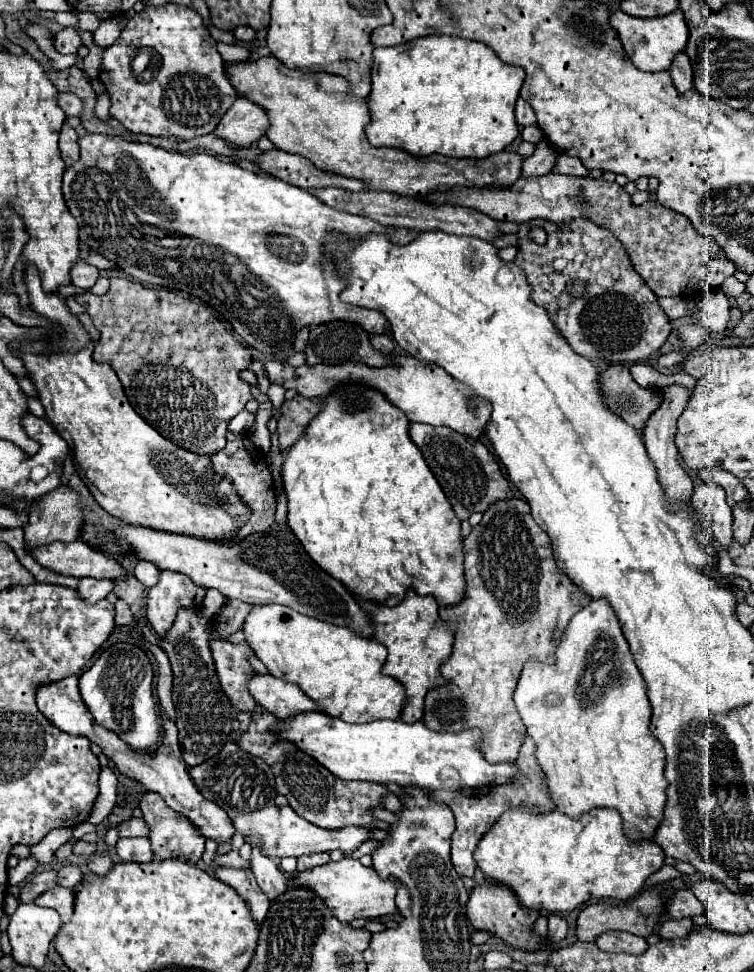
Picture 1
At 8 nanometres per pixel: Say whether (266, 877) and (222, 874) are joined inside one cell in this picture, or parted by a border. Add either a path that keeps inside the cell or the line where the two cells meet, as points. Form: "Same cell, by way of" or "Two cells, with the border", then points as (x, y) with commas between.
Two cells, with the border (250, 868), (261, 891), (269, 898), (271, 903)

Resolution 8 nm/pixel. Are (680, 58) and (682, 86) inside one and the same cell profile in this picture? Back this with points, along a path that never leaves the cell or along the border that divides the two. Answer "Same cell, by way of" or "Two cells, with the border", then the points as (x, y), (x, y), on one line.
Same cell, by way of (688, 79)

